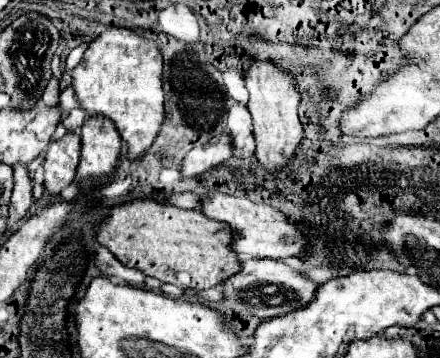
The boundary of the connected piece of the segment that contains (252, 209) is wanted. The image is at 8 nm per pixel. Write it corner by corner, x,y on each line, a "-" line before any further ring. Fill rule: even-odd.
212,192
212,198
206,198
202,202
202,212
208,218
220,220
230,224
232,232
234,232
234,252
238,254
240,260
246,258
296,258
304,254
304,248
308,244
308,238
302,234
302,230
290,222
290,218
268,206
268,204
254,204
248,198
236,198
236,196
228,196
222,192

